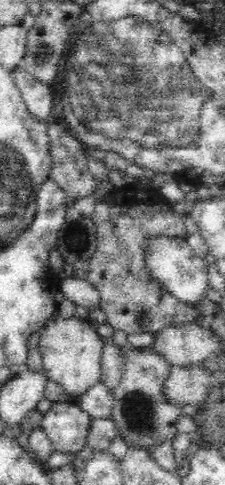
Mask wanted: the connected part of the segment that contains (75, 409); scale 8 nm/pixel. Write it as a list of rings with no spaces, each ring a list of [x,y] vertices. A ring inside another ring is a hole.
[[[52,402],[42,414],[41,429],[61,453],[79,452],[85,447],[90,415],[76,404]]]

